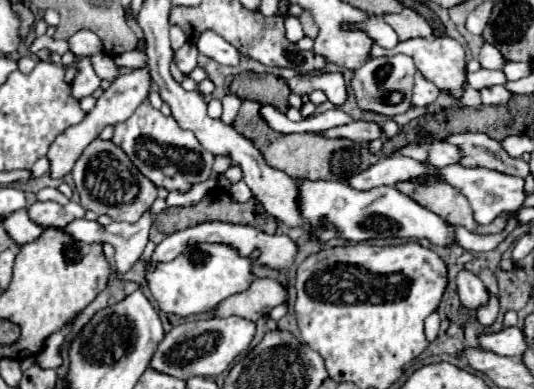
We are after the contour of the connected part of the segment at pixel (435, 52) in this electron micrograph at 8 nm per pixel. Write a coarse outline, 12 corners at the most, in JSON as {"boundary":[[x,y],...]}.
{"boundary":[[448,36],[412,38],[372,56],[406,54],[442,92],[462,96],[464,48]]}

